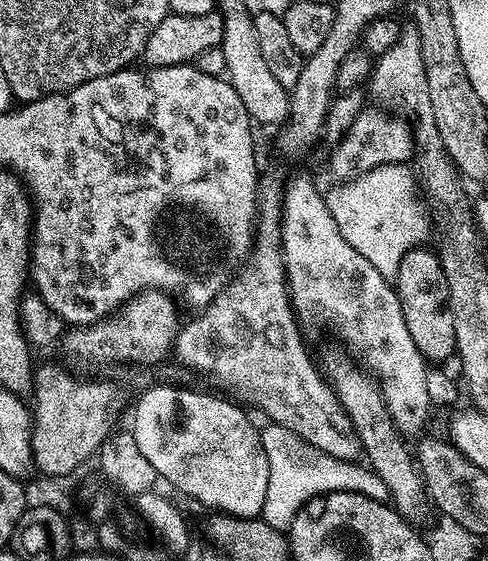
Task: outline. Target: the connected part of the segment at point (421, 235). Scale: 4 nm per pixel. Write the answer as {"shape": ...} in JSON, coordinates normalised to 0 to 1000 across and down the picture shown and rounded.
{"shape":[[[811,289],[773,296],[734,317],[701,323],[666,346],[666,360],[686,399],[695,399],[695,414],[703,414],[703,428],[711,428],[711,435],[740,451],[787,496],[811,497],[830,451],[877,433],[871,430],[879,424],[879,410],[883,417],[883,381],[859,344],[857,312],[836,294]]]}

